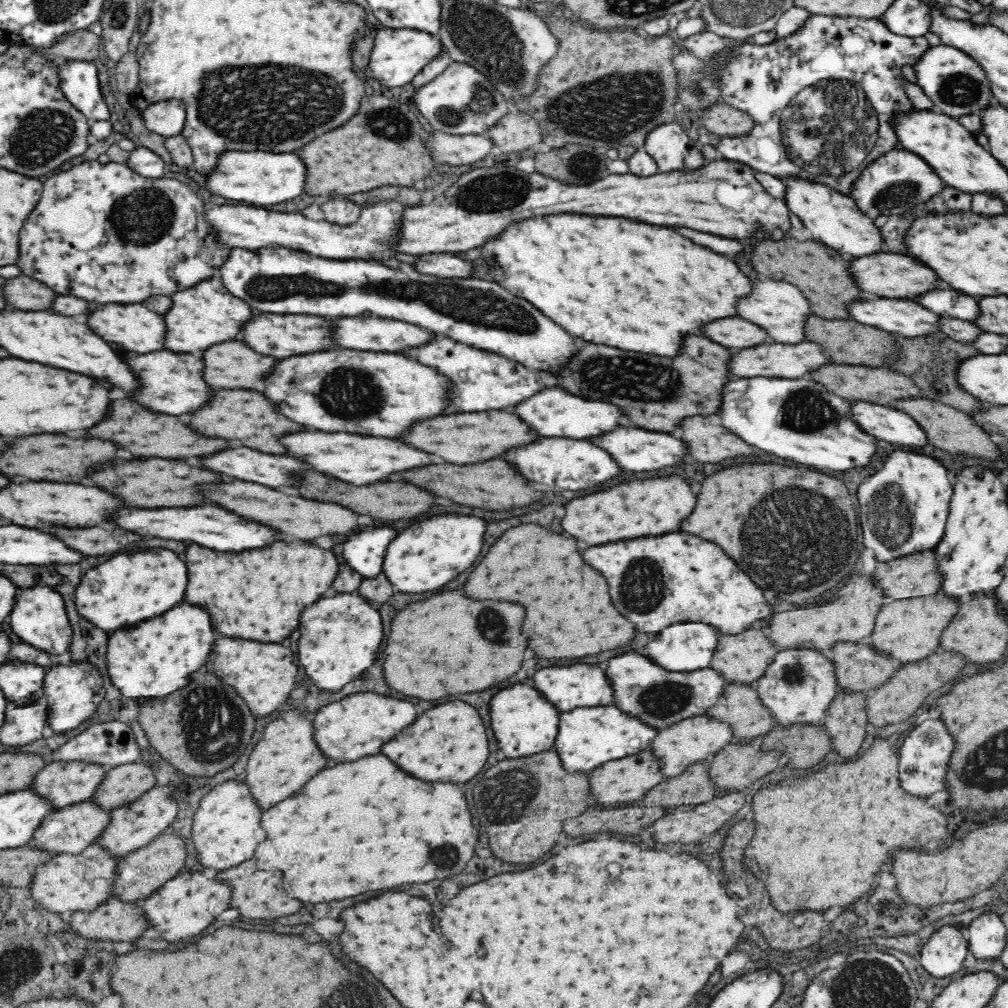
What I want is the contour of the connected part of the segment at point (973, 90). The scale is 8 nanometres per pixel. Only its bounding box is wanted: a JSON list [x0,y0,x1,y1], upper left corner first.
[916,45,995,118]

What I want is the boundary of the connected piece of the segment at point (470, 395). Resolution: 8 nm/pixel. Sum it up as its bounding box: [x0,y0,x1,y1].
[402,334,546,412]

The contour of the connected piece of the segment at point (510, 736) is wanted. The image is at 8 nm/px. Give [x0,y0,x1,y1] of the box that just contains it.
[490,684,558,758]

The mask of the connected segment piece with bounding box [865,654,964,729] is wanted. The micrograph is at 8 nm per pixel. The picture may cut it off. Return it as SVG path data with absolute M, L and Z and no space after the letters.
M956 654L928 656L920 662L901 665L900 668L896 669L889 682L867 696L865 711L869 728L884 728L884 726L890 726L890 724L899 724L906 718L910 719L916 710L921 707L926 697L932 694L934 690L942 688L946 682L950 682L958 674L958 668L962 668L962 666L964 666L964 660Z

